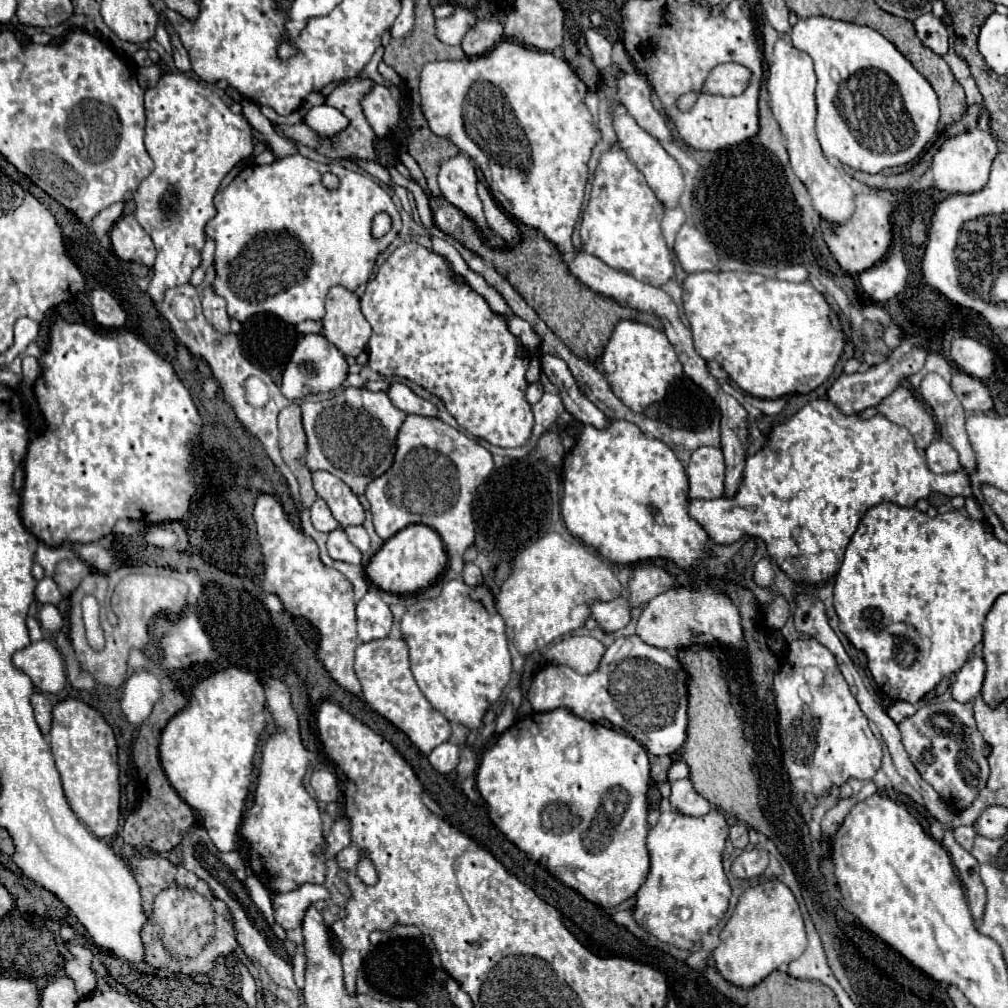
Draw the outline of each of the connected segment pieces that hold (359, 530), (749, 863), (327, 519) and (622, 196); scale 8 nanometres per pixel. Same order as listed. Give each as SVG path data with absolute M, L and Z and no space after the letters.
M357 525L357 527L345 527L345 533L349 537L349 541L359 549L359 551L365 551L369 547L369 535L365 531L363 525Z
M747 847L741 851L739 857L731 863L731 873L737 879L753 879L759 877L765 867L769 865L769 855L757 847Z
M317 499L313 505L311 505L311 521L313 521L313 527L317 531L323 531L323 533L331 533L339 527L337 519L331 515L331 509L329 505L323 501L323 499Z
M619 143L599 157L591 185L591 199L583 211L579 229L581 249L599 257L611 269L627 271L649 285L659 287L669 281L675 275L675 269L661 235L663 205Z

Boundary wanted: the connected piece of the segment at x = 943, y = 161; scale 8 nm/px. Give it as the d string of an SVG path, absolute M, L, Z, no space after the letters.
M973 129L953 139L947 139L933 157L931 169L935 173L935 185L949 195L971 195L973 191L981 191L981 187L985 187L989 179L989 169L995 155L997 155L997 139L989 131Z

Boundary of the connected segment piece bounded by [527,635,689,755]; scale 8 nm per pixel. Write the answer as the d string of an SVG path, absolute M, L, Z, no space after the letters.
M631 635L615 639L615 643L607 647L599 669L591 675L579 675L573 669L561 665L545 667L541 673L537 673L533 687L527 693L527 699L535 711L553 711L557 707L567 707L571 713L585 721L605 721L613 727L619 727L629 737L637 739L651 755L673 755L683 747L687 739L687 679L689 673L681 667L681 661L675 653L647 645L637 635Z

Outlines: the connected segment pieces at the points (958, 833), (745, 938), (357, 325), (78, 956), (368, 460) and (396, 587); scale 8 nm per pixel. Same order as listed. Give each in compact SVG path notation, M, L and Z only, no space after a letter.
M957 827L957 829L953 831L953 835L955 835L957 843L959 843L963 849L971 851L971 847L973 847L973 839L975 839L975 835L977 835L973 827Z
M773 879L747 889L721 931L721 943L713 951L713 963L721 977L735 987L751 989L769 973L797 959L807 947L807 935L799 905L787 885Z
M339 285L332 287L327 293L325 311L323 335L349 357L365 351L371 327L359 309L359 297Z
M69 945L69 951L73 955L71 961L67 961L65 971L67 977L71 977L77 985L77 995L87 997L95 989L95 977L91 969L93 953L85 945Z
M343 389L327 401L303 401L303 427L307 433L303 463L311 471L321 469L337 475L353 493L363 495L365 487L393 465L395 441L405 417L387 393L373 393L369 389Z
M409 525L395 533L383 543L383 547L373 555L371 563L365 567L367 579L389 593L411 595L429 587L447 567L447 553L441 537L427 525Z

